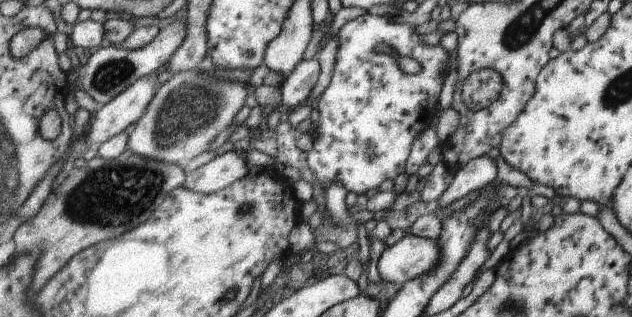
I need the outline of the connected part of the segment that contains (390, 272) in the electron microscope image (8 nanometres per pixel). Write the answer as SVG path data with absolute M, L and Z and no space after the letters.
M409 235L384 250L378 268L386 285L401 288L407 282L430 275L442 256L437 240Z

